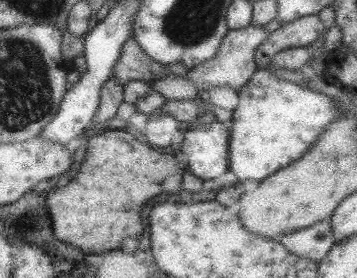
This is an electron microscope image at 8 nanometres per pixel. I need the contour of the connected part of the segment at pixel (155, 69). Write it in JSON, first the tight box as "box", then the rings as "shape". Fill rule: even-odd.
{"box":[113,36,187,85],"shape":[[[132,36],[128,37],[127,42],[123,45],[120,57],[113,66],[113,76],[118,84],[130,82],[130,80],[140,80],[150,85],[156,78],[166,76],[166,74],[186,74],[187,68],[184,64],[163,65],[142,53],[142,50],[136,44]]]}

